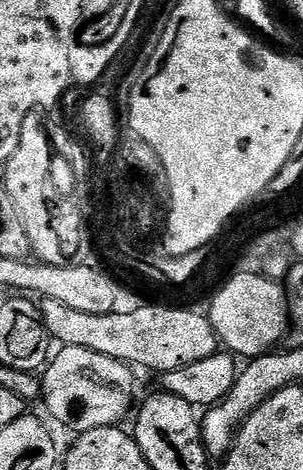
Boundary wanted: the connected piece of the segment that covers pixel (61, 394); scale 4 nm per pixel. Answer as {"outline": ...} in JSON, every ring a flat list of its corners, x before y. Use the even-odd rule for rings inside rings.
{"outline":[[66,345,56,350,51,360,44,366,41,377,41,391,45,409,61,425,73,429,77,433,86,433,95,427,108,425,120,426,121,420,129,413,129,403,133,399,134,370,119,359,111,359,107,355,99,355,95,351,87,351,87,347,71,347]]}

